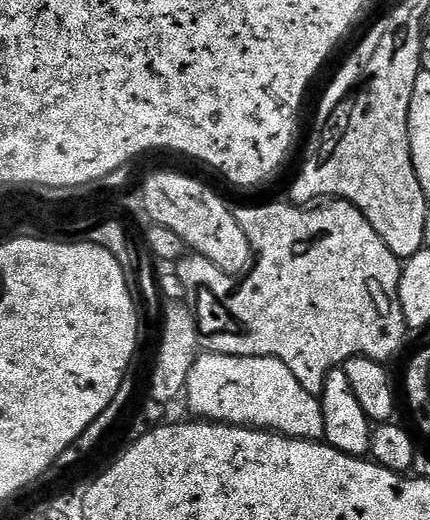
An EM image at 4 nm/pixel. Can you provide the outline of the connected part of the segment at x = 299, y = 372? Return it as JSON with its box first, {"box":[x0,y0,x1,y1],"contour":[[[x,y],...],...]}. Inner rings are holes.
{"box":[174,200,410,395],"contour":[[[324,200],[319,204],[304,205],[293,204],[291,201],[268,202],[265,206],[248,206],[242,213],[242,225],[246,232],[246,240],[250,240],[254,265],[247,271],[244,283],[231,294],[228,291],[230,275],[222,272],[210,260],[206,260],[201,254],[185,256],[175,263],[174,272],[182,278],[186,284],[186,292],[194,303],[196,326],[200,329],[200,348],[212,356],[223,356],[225,358],[276,358],[298,379],[298,384],[306,388],[306,392],[320,395],[324,391],[326,376],[330,376],[333,368],[343,367],[346,360],[351,358],[372,358],[376,362],[387,363],[400,350],[404,342],[404,333],[409,333],[410,327],[404,320],[402,304],[400,303],[400,276],[402,273],[402,262],[386,248],[382,236],[374,232],[370,220],[362,216],[358,208],[354,208],[352,202],[341,202],[339,200]]]}

